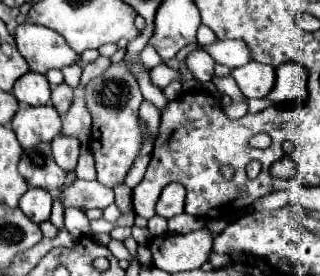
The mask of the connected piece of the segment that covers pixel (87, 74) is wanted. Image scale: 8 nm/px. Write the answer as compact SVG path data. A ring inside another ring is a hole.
M98 56L94 62L84 64L84 72L82 72L82 80L80 80L78 88L82 88L84 84L88 84L88 80L100 76L108 66L110 66L110 58L106 58L106 56Z

